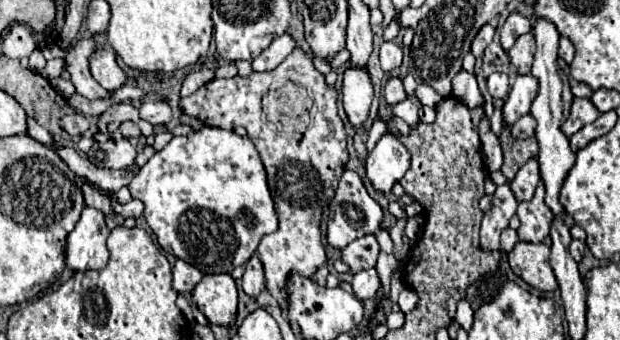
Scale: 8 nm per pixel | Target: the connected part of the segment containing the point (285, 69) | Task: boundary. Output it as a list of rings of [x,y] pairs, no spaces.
[[[295,48],[275,70],[253,72],[247,78],[215,78],[195,94],[181,98],[179,108],[207,126],[225,130],[243,126],[259,150],[275,200],[279,230],[267,234],[257,252],[265,268],[265,286],[285,310],[289,274],[297,272],[311,278],[327,260],[319,230],[321,212],[333,200],[347,164],[347,134],[337,114],[337,90],[325,84],[325,76],[315,70],[311,56]]]

